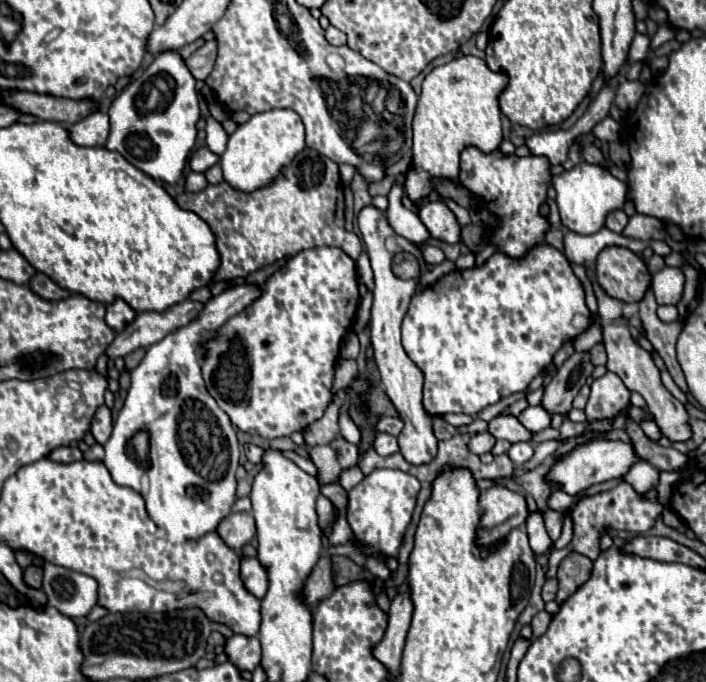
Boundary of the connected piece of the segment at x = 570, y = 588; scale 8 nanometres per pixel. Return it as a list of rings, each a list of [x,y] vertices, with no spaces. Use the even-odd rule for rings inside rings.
[[[571,552],[569,556],[565,556],[559,564],[559,592],[555,602],[563,604],[571,594],[575,594],[591,576],[593,570],[593,562],[587,556],[581,556],[577,552]]]

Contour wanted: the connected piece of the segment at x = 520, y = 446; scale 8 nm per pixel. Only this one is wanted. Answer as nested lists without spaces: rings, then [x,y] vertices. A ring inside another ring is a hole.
[[[517,442],[511,446],[511,450],[507,452],[509,458],[515,462],[515,464],[525,464],[533,458],[533,444],[527,444],[527,442]]]

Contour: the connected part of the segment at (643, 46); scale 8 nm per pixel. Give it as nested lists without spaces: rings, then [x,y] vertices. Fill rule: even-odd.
[[[635,34],[633,42],[631,42],[631,48],[629,48],[629,54],[627,54],[627,64],[643,60],[645,54],[647,54],[647,50],[649,50],[649,36]]]

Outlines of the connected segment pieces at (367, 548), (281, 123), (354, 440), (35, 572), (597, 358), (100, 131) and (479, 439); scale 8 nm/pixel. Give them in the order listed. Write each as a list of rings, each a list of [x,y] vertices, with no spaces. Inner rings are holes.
[[[373,470],[347,492],[347,522],[353,532],[353,544],[365,558],[375,558],[383,564],[387,558],[397,558],[403,534],[417,506],[419,490],[421,484],[415,476],[401,470]]]
[[[275,108],[251,116],[245,124],[239,124],[237,130],[229,136],[227,150],[221,156],[219,164],[223,168],[225,180],[237,190],[251,192],[261,186],[267,186],[273,178],[279,176],[281,168],[289,164],[305,148],[305,126],[299,114],[291,108]]]
[[[343,420],[343,422],[339,424],[339,428],[341,428],[343,438],[349,440],[351,444],[359,444],[359,442],[361,442],[361,432],[359,432],[359,428],[357,428],[351,420]]]
[[[29,566],[29,568],[23,572],[23,580],[25,580],[25,584],[31,586],[31,588],[41,588],[41,574],[43,574],[41,568]]]
[[[600,342],[596,344],[591,350],[591,362],[593,365],[606,365],[607,362],[607,354],[604,348],[604,345]]]
[[[95,112],[83,122],[69,126],[71,138],[79,146],[105,146],[109,136],[109,116],[105,112]]]
[[[481,432],[481,434],[475,434],[469,442],[469,450],[475,452],[475,454],[485,454],[485,452],[491,452],[491,448],[495,446],[495,438],[489,434],[489,432]]]

